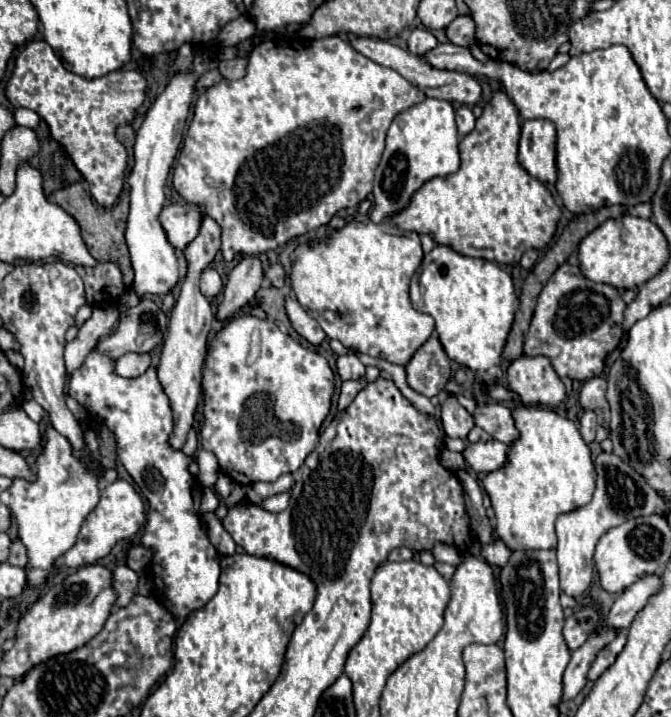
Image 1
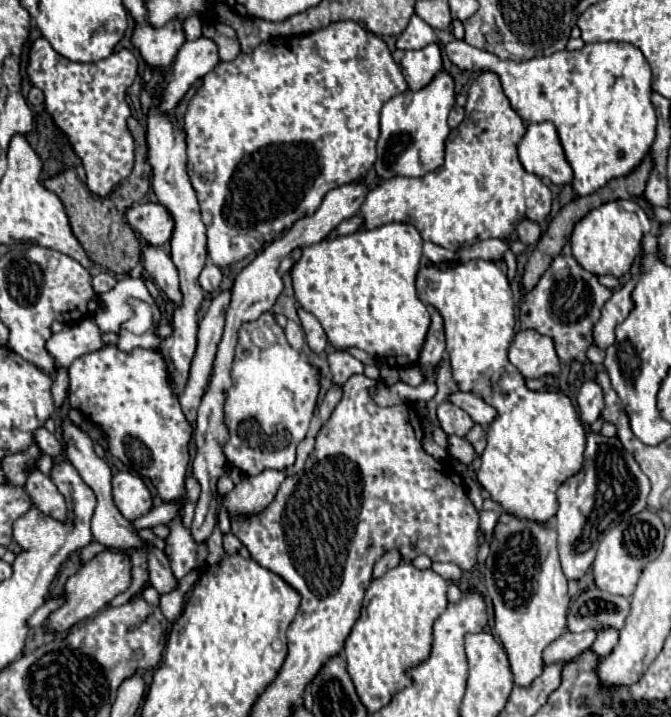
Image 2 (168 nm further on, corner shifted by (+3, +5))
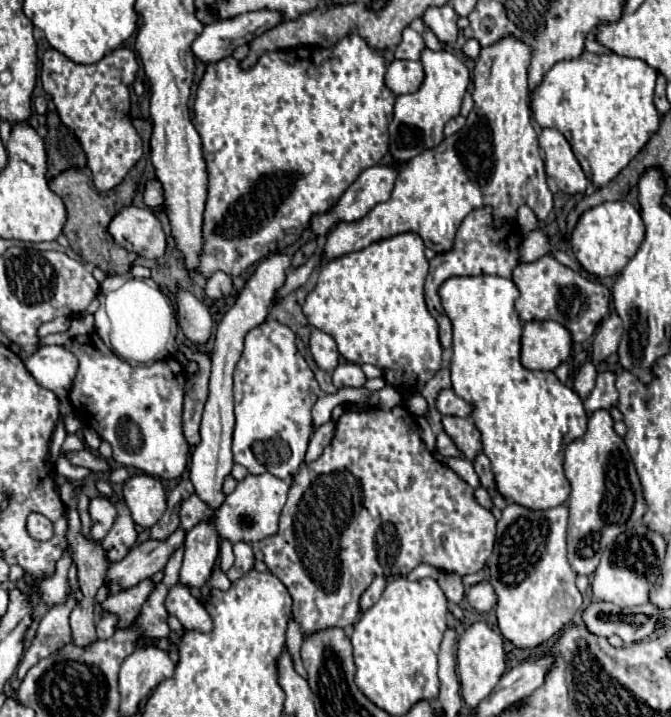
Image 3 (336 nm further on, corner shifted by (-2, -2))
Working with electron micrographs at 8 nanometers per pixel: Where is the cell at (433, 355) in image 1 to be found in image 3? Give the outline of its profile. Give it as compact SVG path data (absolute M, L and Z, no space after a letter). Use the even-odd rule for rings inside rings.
M485 207L485 209L475 209L463 219L451 251L435 255L435 259L429 261L431 267L429 267L429 277L425 281L425 303L427 303L429 313L435 317L439 325L439 341L443 349L451 347L451 321L439 303L439 295L437 295L439 285L459 275L499 275L499 277L509 279L513 269L519 265L519 243L521 243L521 233L519 233L517 223L511 221L495 229L491 225L491 209Z

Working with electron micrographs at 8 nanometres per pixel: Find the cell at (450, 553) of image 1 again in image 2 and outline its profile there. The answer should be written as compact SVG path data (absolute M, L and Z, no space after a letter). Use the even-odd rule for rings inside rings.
M434 562L432 570L438 572L446 582L456 582L462 576L462 570L456 564L442 564L442 562Z

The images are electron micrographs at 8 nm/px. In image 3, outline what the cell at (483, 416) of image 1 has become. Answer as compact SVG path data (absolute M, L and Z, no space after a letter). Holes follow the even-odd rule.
M443 389L437 397L437 409L443 415L457 415L457 417L471 417L473 405L465 403L453 389Z

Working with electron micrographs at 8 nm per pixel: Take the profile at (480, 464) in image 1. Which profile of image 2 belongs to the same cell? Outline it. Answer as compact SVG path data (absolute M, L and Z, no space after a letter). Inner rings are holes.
M460 436L448 438L448 454L464 464L472 464L476 460L476 452L472 452L472 446L468 444L468 440Z

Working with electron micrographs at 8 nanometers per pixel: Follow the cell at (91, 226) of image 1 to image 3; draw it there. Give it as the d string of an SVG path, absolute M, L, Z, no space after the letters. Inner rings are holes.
M67 169L61 175L57 175L49 187L63 199L65 207L67 207L67 223L63 227L63 235L67 237L71 249L87 263L93 263L95 267L103 269L105 273L117 273L117 275L129 275L129 269L133 265L133 261L137 259L137 253L133 251L125 251L125 247L121 247L119 243L115 243L115 239L109 235L107 225L113 219L113 215L121 209L133 203L133 197L137 193L139 181L133 177L127 177L125 183L121 183L123 187L123 195L115 197L115 201L111 201L107 195L101 195L93 189L89 177L83 171L77 169Z

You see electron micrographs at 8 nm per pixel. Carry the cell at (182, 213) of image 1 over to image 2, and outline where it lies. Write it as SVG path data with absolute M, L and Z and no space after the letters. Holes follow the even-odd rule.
M132 204L126 212L126 220L150 246L164 246L172 236L172 216L168 216L168 210L162 204Z

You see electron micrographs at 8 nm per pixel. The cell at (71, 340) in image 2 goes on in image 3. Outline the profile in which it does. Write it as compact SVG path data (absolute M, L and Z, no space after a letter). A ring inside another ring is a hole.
M51 345L41 347L25 359L25 367L39 385L57 393L59 399L65 399L77 375L77 357L63 345Z

